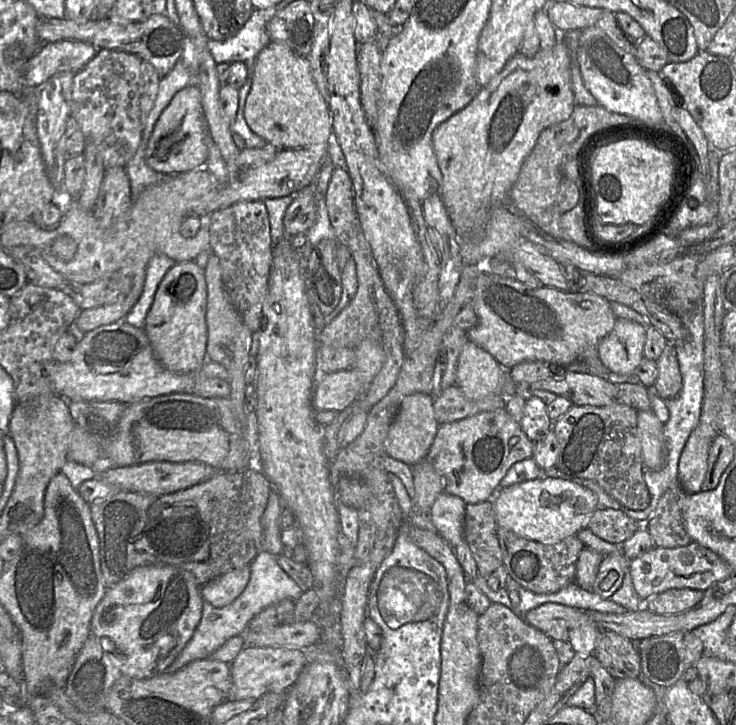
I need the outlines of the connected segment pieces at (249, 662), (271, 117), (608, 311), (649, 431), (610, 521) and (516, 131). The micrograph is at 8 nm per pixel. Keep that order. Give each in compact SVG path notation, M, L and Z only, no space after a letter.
M243 647L229 664L231 691L228 700L259 698L266 693L286 693L307 662L307 649Z
M271 41L257 55L250 78L251 87L245 101L244 116L254 133L278 149L327 150L327 141L332 134L331 114L317 88L306 57L295 54L282 43Z
M482 272L478 277L474 308L478 321L466 331L467 339L486 350L507 370L528 360L567 367L588 350L596 348L599 341L612 331L617 319L610 302L590 291L565 292L543 285L531 288L516 279L492 272Z
M652 410L637 411L637 428L643 465L654 471L661 470L668 456L667 442L663 433L664 424Z
M599 507L594 512L588 529L599 538L620 546L642 525L645 524L640 524L619 509Z
M561 39L553 47L541 50L533 57L517 53L469 105L435 129L432 142L443 176L441 197L457 233L461 233L464 227L464 215L473 215L477 210L490 209L495 205L505 205L521 167L541 132L567 120L574 108L569 50Z

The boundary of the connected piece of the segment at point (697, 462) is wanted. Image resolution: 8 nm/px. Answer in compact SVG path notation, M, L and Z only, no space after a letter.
M696 426L681 453L678 481L682 490L687 493L697 493L702 490L711 442L712 440L703 437L701 429Z

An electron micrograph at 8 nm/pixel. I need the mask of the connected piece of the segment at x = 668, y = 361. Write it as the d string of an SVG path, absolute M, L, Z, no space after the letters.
M669 343L656 360L658 376L654 384L654 391L662 399L670 399L679 394L683 381L674 346Z

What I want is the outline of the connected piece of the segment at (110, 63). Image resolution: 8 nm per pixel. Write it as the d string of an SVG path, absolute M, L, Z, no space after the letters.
M106 48L97 49L94 57L74 74L69 103L70 116L77 121L86 141L93 141L101 155L104 169L125 166L135 153L148 114L153 107L160 76L156 69L137 55Z

